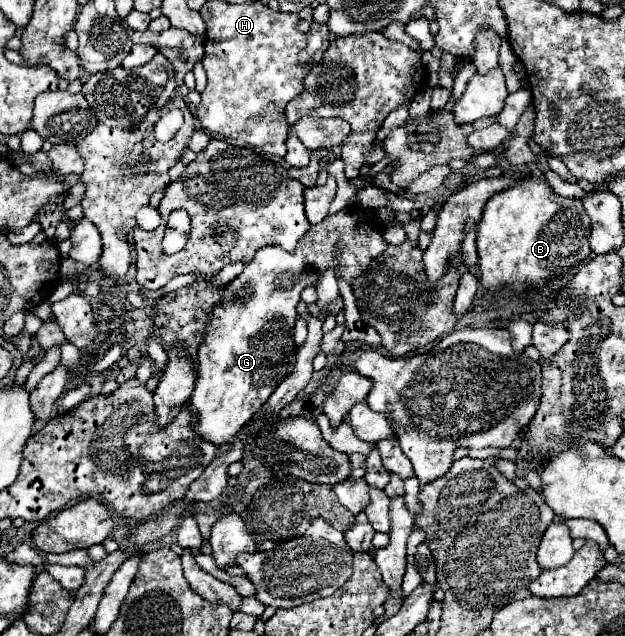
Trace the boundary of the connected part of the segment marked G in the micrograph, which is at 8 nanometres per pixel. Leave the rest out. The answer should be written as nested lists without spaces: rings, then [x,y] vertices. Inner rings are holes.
[[[338,212],[334,216],[326,216],[320,224],[312,226],[310,232],[300,240],[296,250],[292,254],[284,252],[282,248],[276,246],[264,246],[256,252],[252,262],[246,264],[240,276],[236,276],[228,286],[222,290],[222,300],[212,308],[210,320],[204,324],[206,334],[202,336],[202,342],[198,346],[198,376],[196,384],[192,390],[192,396],[188,404],[192,410],[198,414],[196,420],[196,432],[210,440],[212,444],[220,446],[224,442],[230,442],[236,432],[258,412],[258,408],[270,398],[270,394],[276,390],[276,384],[284,380],[288,372],[288,360],[294,356],[296,344],[292,340],[292,330],[296,322],[296,304],[300,300],[300,292],[306,286],[314,286],[316,282],[316,272],[320,268],[336,268],[336,276],[346,278],[352,282],[376,256],[384,252],[388,246],[382,240],[380,226],[368,224],[372,216],[368,214],[352,214],[348,212]],[[340,248],[340,260],[332,260],[332,250]]]

